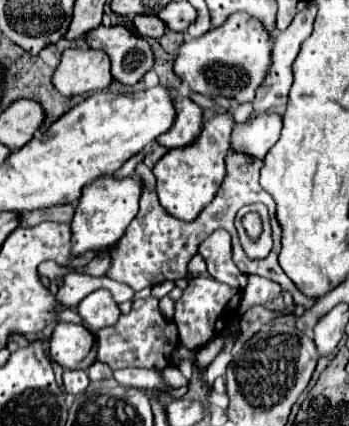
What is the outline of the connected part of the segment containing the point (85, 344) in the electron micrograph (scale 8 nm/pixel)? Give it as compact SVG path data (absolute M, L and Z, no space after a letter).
M57 323L49 355L63 369L87 369L95 361L95 337L83 325Z

